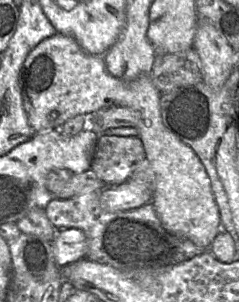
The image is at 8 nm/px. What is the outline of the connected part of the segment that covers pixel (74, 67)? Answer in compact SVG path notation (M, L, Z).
M57 33L42 40L28 54L20 71L20 86L23 107L28 122L36 134L59 129L78 115L93 116L109 107L129 107L135 110L139 114L139 122L136 126L139 131L138 136L142 140L146 159L156 178L151 203L159 220L169 233L209 250L222 228L210 179L196 153L164 125L160 112L161 92L154 85L150 75L142 75L130 81L117 79L107 71L103 56L91 55L85 52L72 36Z

